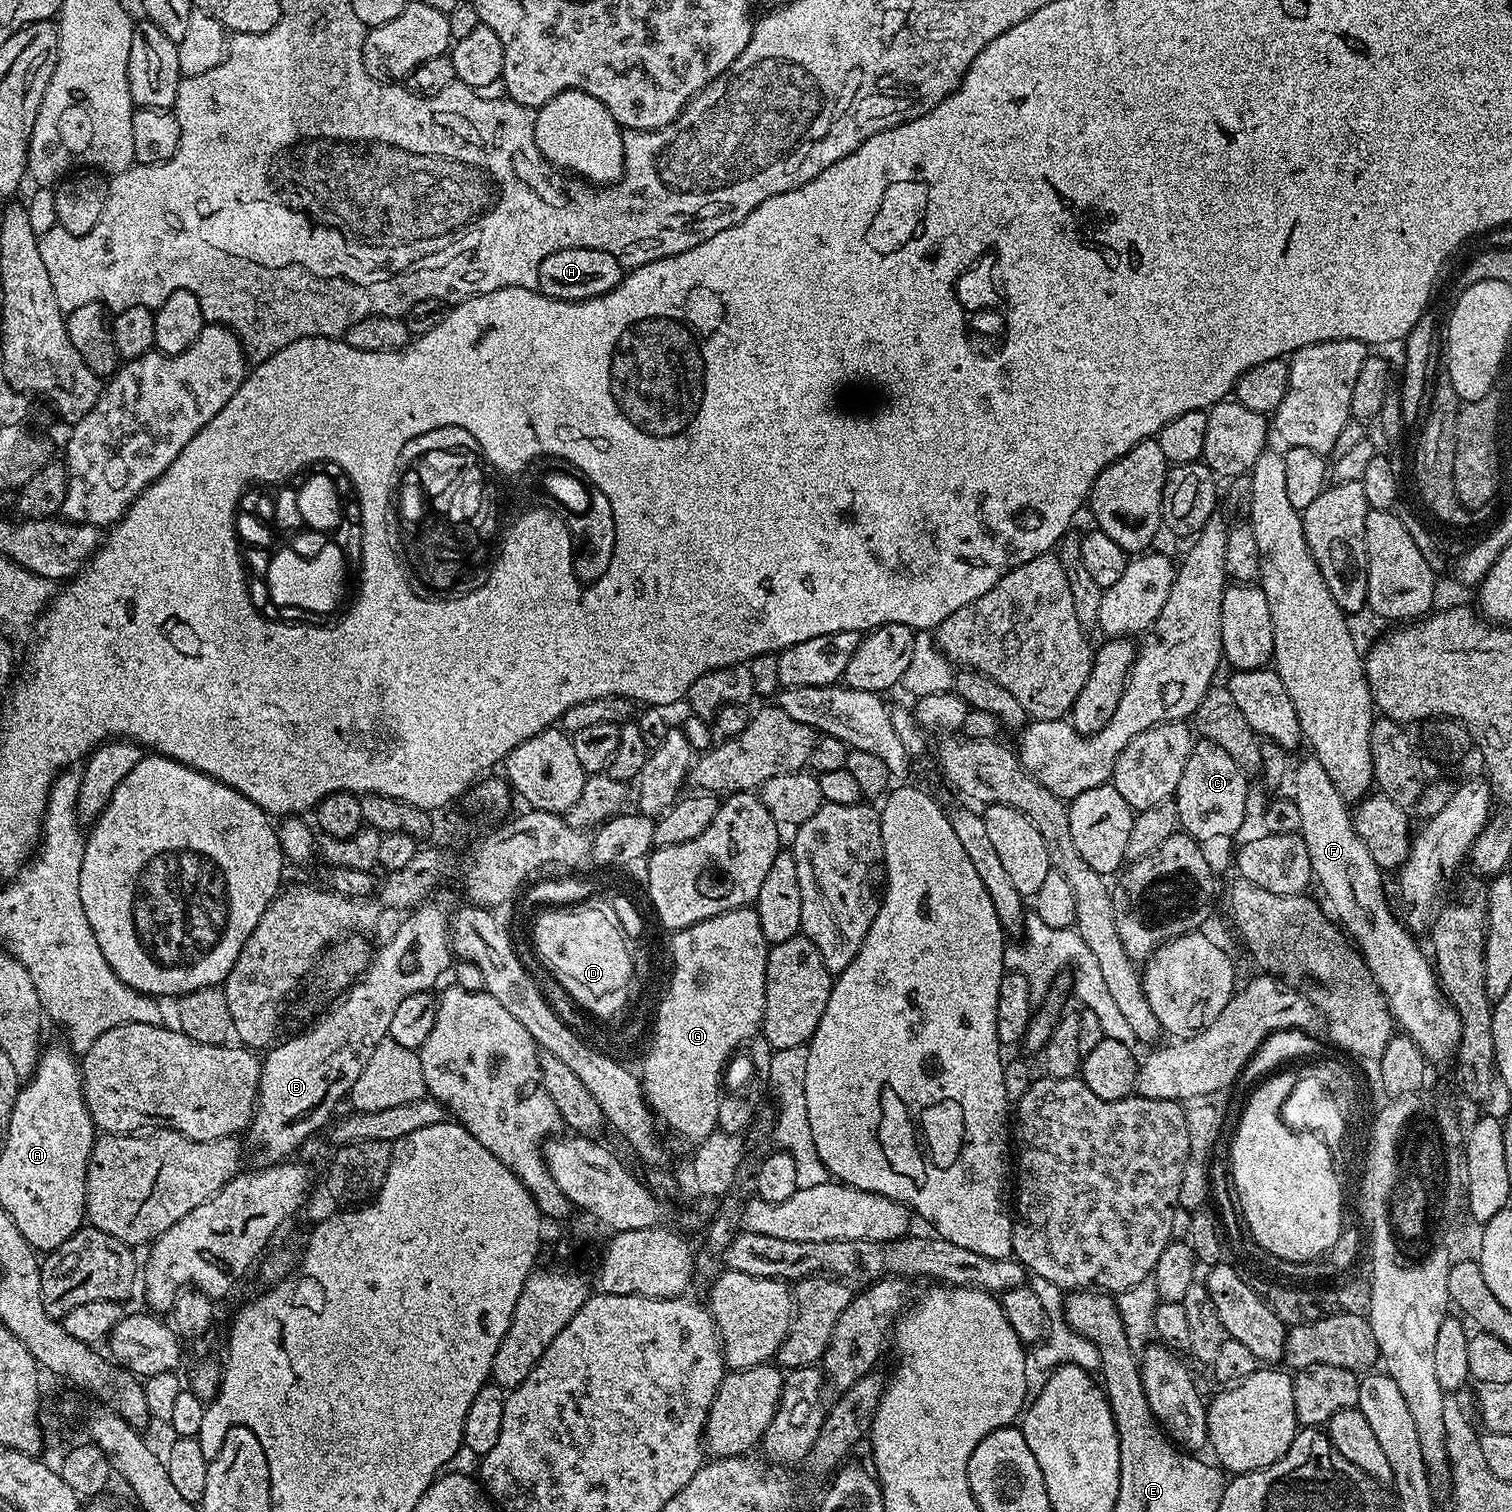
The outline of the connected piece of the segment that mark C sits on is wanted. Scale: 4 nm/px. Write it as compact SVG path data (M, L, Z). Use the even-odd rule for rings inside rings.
M1197 739L1192 746L1190 758L1186 758L1186 770L1182 770L1182 779L1176 787L1176 813L1180 819L1179 827L1197 842L1204 840L1220 840L1223 836L1232 836L1244 824L1244 815L1248 812L1249 777L1245 776L1238 765L1230 759L1230 754L1222 750L1222 746L1214 746L1214 742Z

